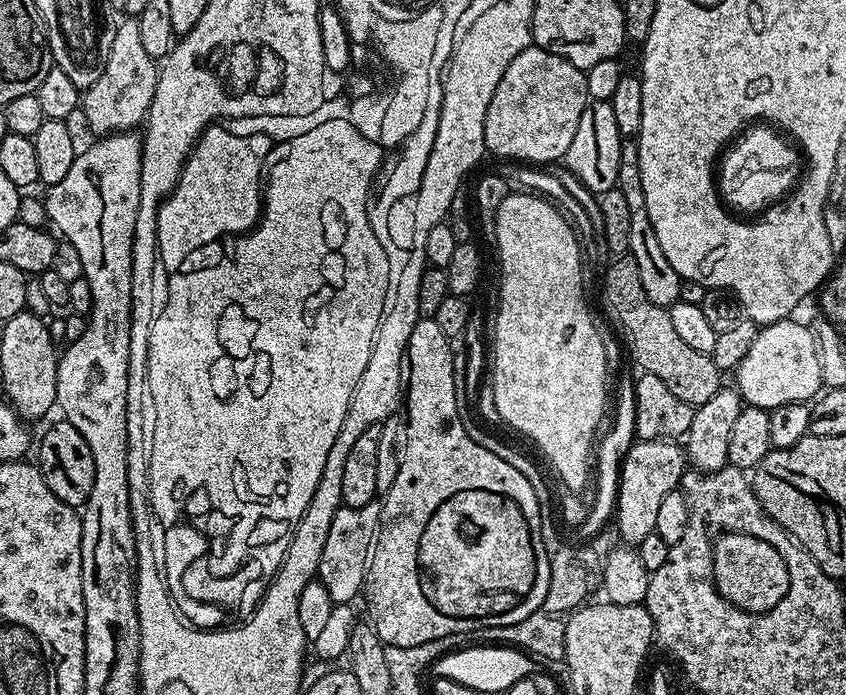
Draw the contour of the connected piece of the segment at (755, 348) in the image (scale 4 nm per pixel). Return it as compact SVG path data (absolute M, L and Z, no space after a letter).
M779 320L773 324L765 324L759 329L750 346L746 358L734 370L734 387L739 392L740 398L745 405L753 408L773 409L787 404L799 404L808 402L821 391L822 370L820 369L820 351L816 345L816 336L811 328L798 326L793 320Z

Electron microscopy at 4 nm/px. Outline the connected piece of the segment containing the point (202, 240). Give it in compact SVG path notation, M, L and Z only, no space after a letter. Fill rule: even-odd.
M209 126L200 135L184 164L180 180L158 210L158 242L164 267L195 257L202 246L226 236L252 231L262 211L262 177L273 141L260 136L238 136L226 128Z

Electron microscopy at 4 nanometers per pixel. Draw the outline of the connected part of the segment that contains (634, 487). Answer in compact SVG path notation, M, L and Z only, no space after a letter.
M636 440L620 468L614 523L625 545L638 546L642 538L657 531L664 499L681 487L686 471L685 449L672 440Z

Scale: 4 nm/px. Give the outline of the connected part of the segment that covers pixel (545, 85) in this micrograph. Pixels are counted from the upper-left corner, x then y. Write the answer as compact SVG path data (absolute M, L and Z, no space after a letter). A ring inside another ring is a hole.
M530 46L506 66L506 74L502 74L502 82L498 82L494 98L490 98L484 123L484 147L491 155L493 152L513 162L543 166L563 161L570 150L570 142L574 142L578 118L582 118L582 110L588 103L581 69L558 58L558 54Z

